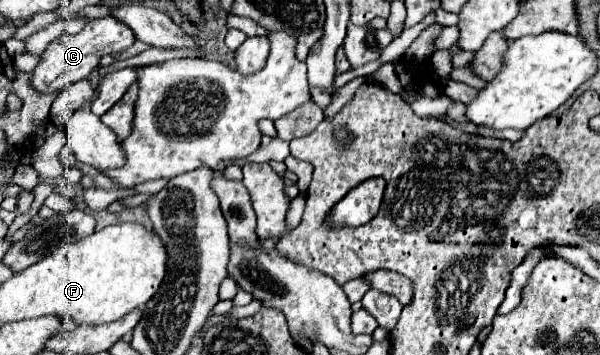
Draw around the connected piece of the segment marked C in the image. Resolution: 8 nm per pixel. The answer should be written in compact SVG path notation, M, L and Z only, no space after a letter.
M112 16L90 20L78 34L64 34L64 36L56 38L54 42L50 42L50 46L42 52L40 62L32 70L30 84L42 94L62 92L68 86L72 86L74 82L86 78L98 66L100 56L118 54L118 52L130 48L134 44L134 40L136 38L134 38L132 30Z

